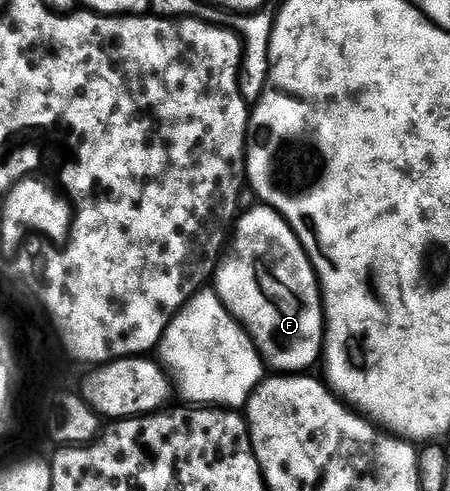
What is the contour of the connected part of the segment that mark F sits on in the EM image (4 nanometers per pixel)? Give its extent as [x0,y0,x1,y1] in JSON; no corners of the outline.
[212,206,326,374]

